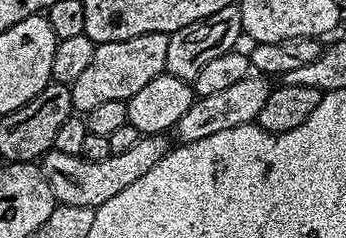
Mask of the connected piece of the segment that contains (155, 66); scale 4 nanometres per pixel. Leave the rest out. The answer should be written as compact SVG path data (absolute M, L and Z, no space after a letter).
M144 33L140 37L128 37L128 41L97 44L92 53L92 61L84 73L80 73L80 77L69 84L75 112L85 113L96 109L96 105L104 101L127 100L140 93L140 89L144 89L152 77L166 71L169 40L170 36L164 33Z

